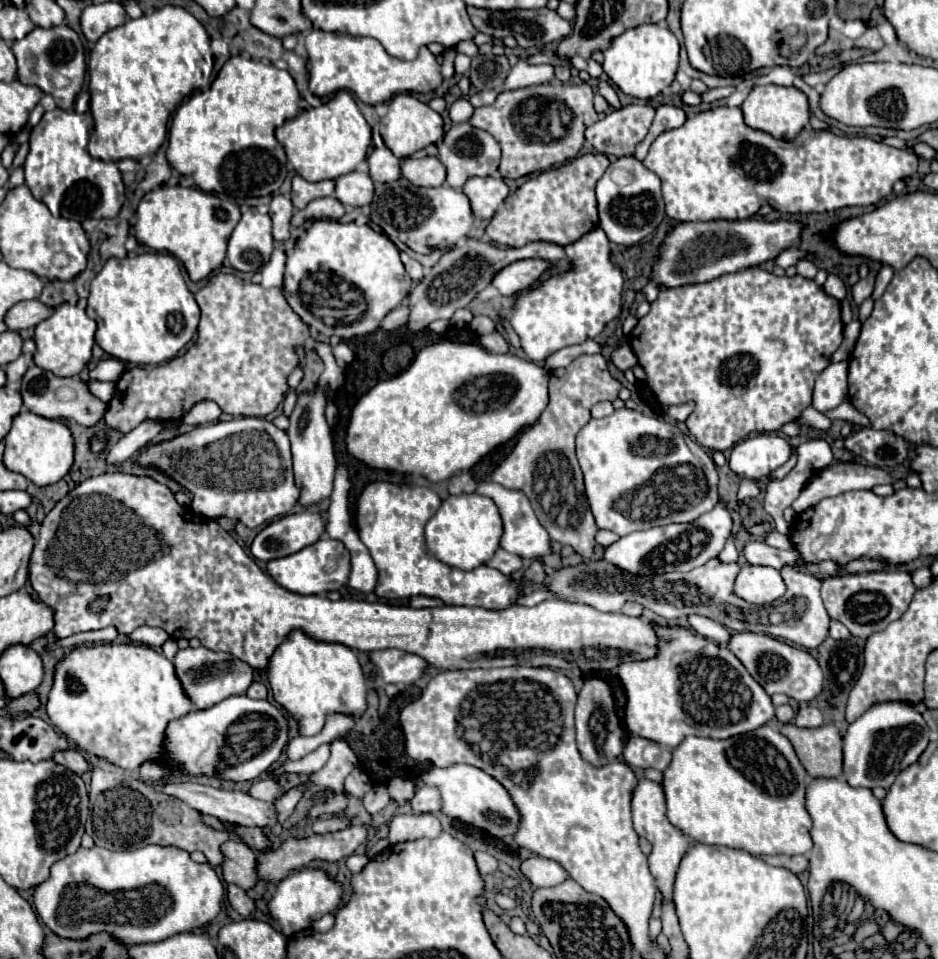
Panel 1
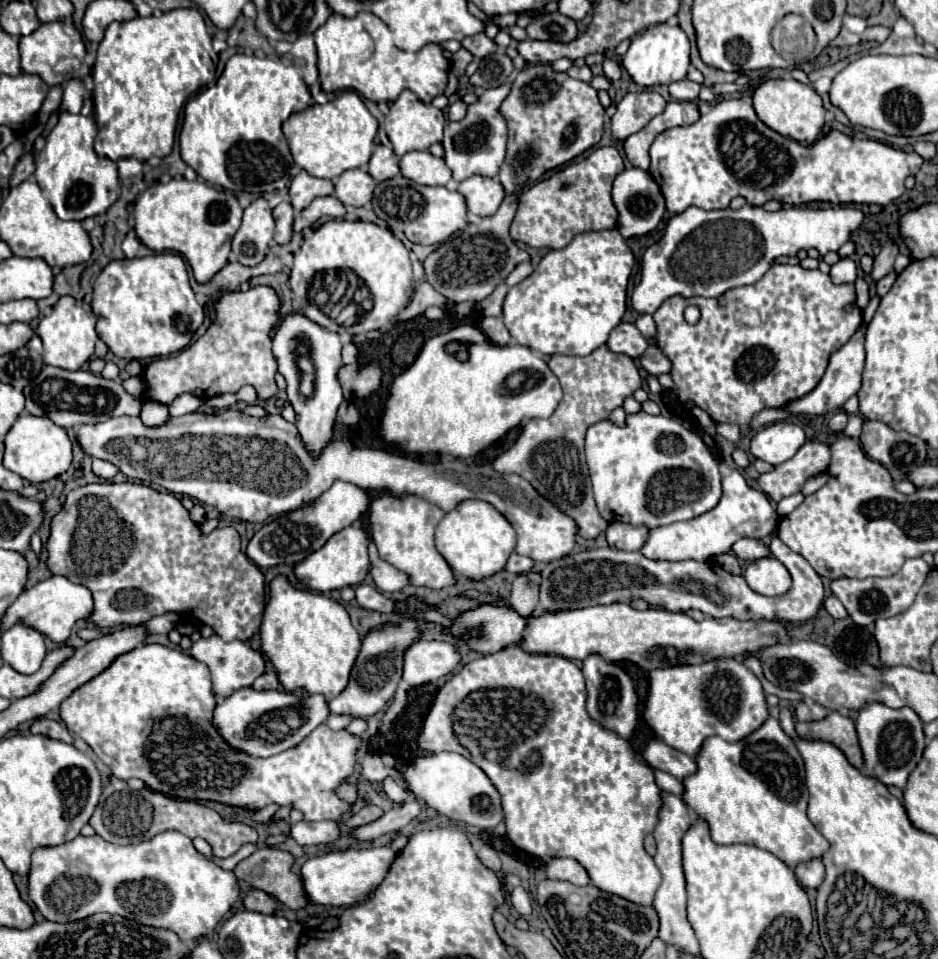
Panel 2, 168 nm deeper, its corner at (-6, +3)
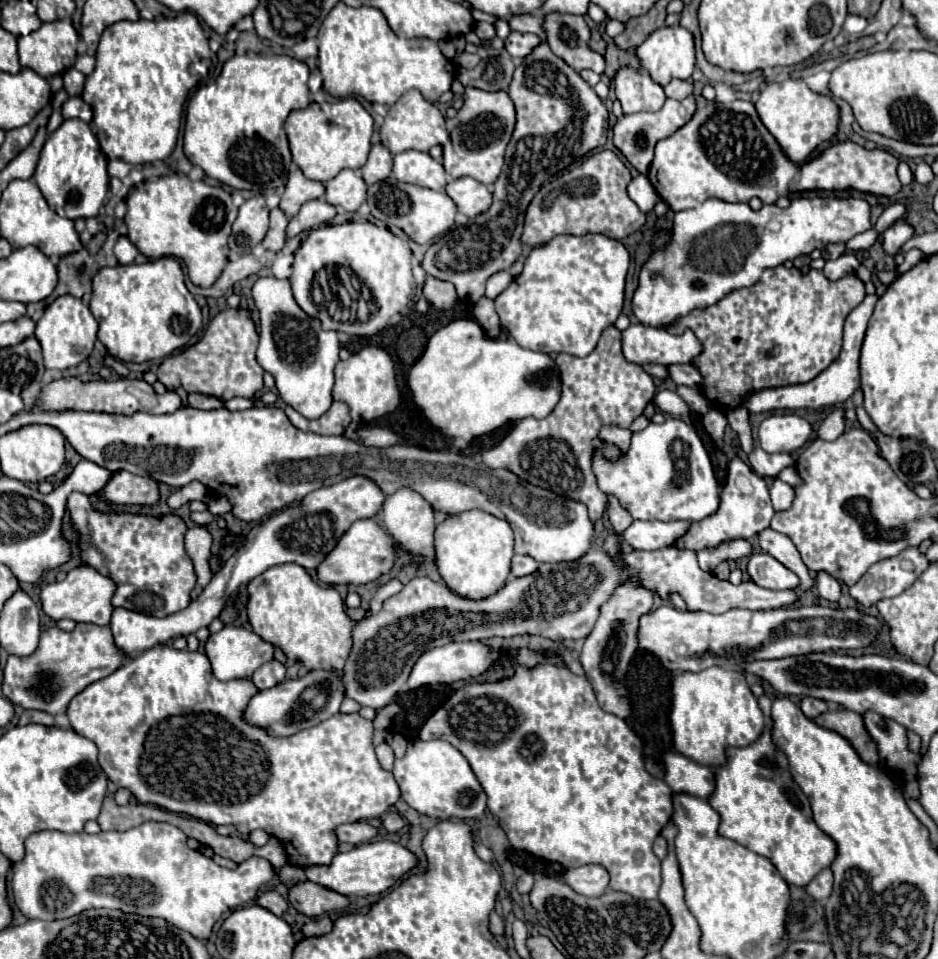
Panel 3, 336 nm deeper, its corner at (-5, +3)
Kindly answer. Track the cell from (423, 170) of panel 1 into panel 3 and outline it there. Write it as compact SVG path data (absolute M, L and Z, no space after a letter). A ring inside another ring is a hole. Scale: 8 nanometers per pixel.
M402 151L394 155L394 175L398 181L440 191L448 183L444 167L422 151Z

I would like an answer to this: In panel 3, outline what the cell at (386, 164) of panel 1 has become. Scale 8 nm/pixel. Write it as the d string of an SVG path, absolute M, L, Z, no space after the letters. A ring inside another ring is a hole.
M382 143L372 145L368 161L360 171L368 185L374 185L374 183L386 179L392 173L392 153Z

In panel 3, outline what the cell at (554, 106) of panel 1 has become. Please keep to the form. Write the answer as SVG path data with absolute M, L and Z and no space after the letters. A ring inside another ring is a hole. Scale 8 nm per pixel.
M522 15L522 17L512 17L510 21L508 21L508 25L510 29L513 31L519 31L522 33L534 33L536 35L540 35L542 37L542 45L538 47L538 49L534 49L534 53L530 53L530 57L526 57L524 61L522 61L522 65L520 67L516 67L516 71L514 71L514 77L512 77L512 83L510 83L510 87L508 87L508 95L510 95L510 99L512 99L512 103L514 103L514 107L516 107L516 127L514 127L514 133L512 133L512 139L510 139L510 143L508 143L508 147L506 147L506 157L504 157L504 167L502 167L502 173L500 173L500 177L496 179L496 183L494 183L494 203L492 203L492 207L486 211L486 213L482 213L482 215L478 215L478 217L474 217L474 219L470 219L470 223L468 225L462 225L462 227L456 227L456 229L452 229L448 235L444 235L444 237L440 237L434 245L430 245L430 249L426 251L426 255L424 255L424 261L422 261L422 269L428 273L428 275L432 275L432 277L436 277L436 279L440 279L440 281L448 281L448 283L452 283L454 287L456 287L456 293L458 293L458 297L460 299L466 299L466 301L472 301L472 303L478 303L480 299L482 299L482 295L484 295L484 285L486 285L486 279L488 277L492 277L494 273L498 273L498 271L506 271L506 269L510 269L512 267L512 263L522 255L522 243L520 243L520 233L522 233L522 223L524 223L524 213L526 213L526 207L528 207L528 203L532 201L532 197L536 195L536 191L540 189L540 185L546 181L546 179L550 179L552 175L556 175L556 173L560 173L560 171L564 171L566 167L570 167L574 161L578 161L578 159L582 159L586 153L590 153L592 149L596 149L596 147L602 147L604 143L606 143L606 135L608 135L608 111L606 111L606 107L602 105L602 101L598 99L598 95L594 93L594 89L574 71L572 73L572 69L560 59L560 57L556 57L552 51L550 51L550 47L546 45L546 41L544 41L544 33L542 33L542 15ZM552 135L556 135L556 137L552 137ZM524 137L552 137L552 139L524 139Z

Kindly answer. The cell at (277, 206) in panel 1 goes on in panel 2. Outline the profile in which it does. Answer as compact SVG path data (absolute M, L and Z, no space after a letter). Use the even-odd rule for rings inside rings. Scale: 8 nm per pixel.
M279 203L273 209L273 217L275 217L275 241L279 245L289 243L291 235L293 235L293 207L289 203Z

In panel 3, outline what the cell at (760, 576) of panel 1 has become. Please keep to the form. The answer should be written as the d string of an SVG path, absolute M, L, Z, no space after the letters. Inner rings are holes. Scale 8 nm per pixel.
M768 553L752 555L748 561L748 575L750 579L764 589L792 589L798 585L798 577L790 573L780 561L774 561Z

